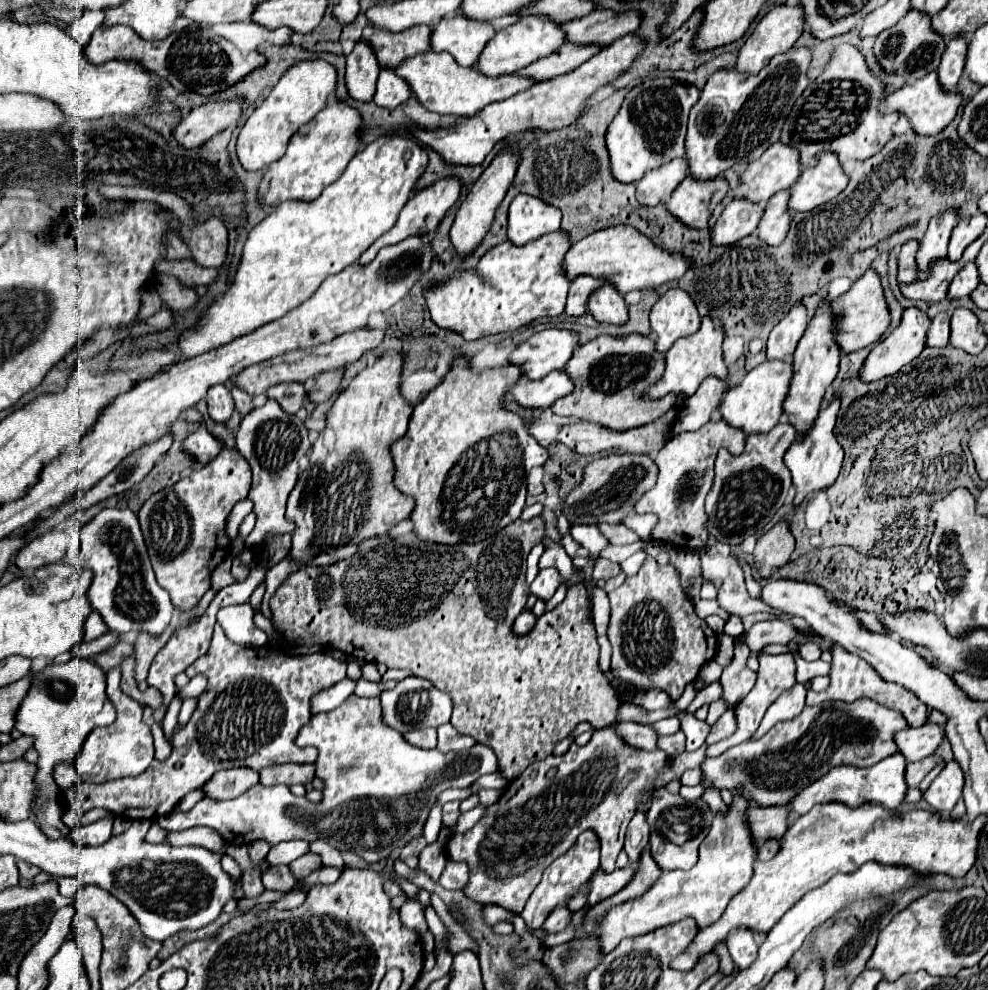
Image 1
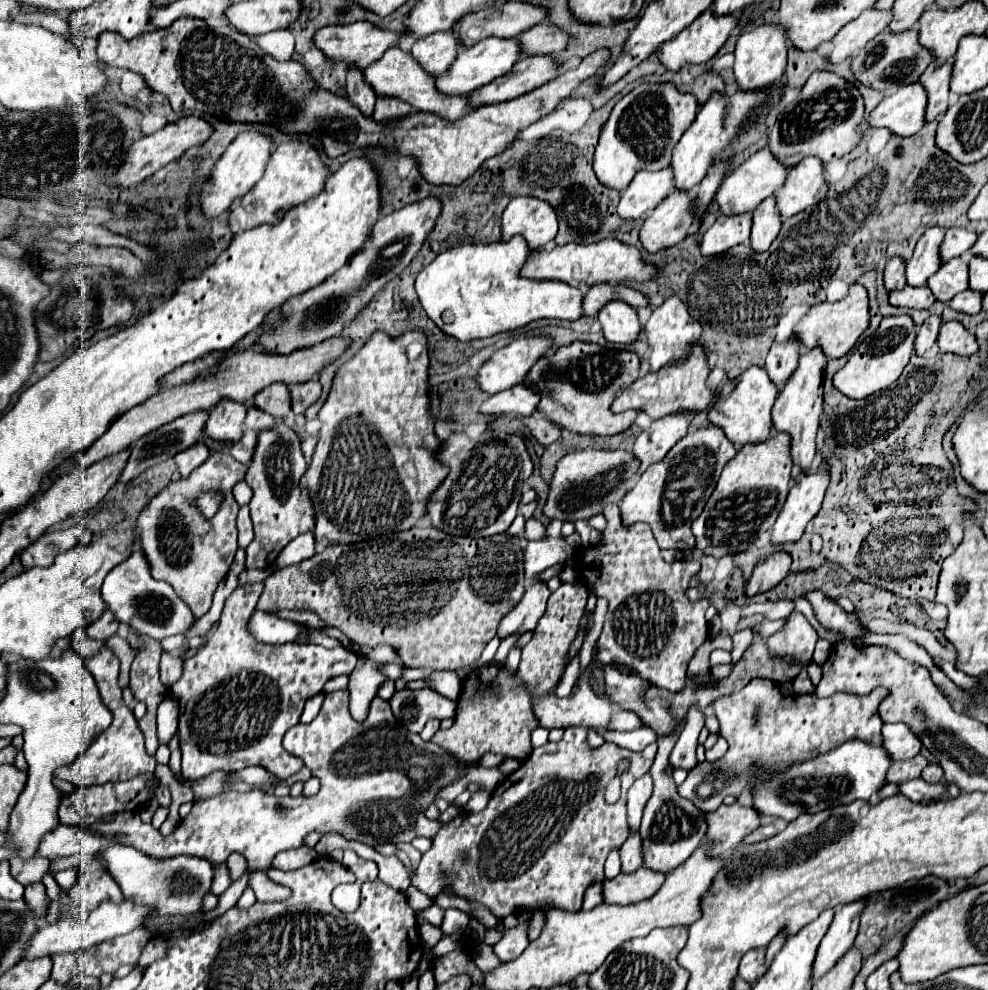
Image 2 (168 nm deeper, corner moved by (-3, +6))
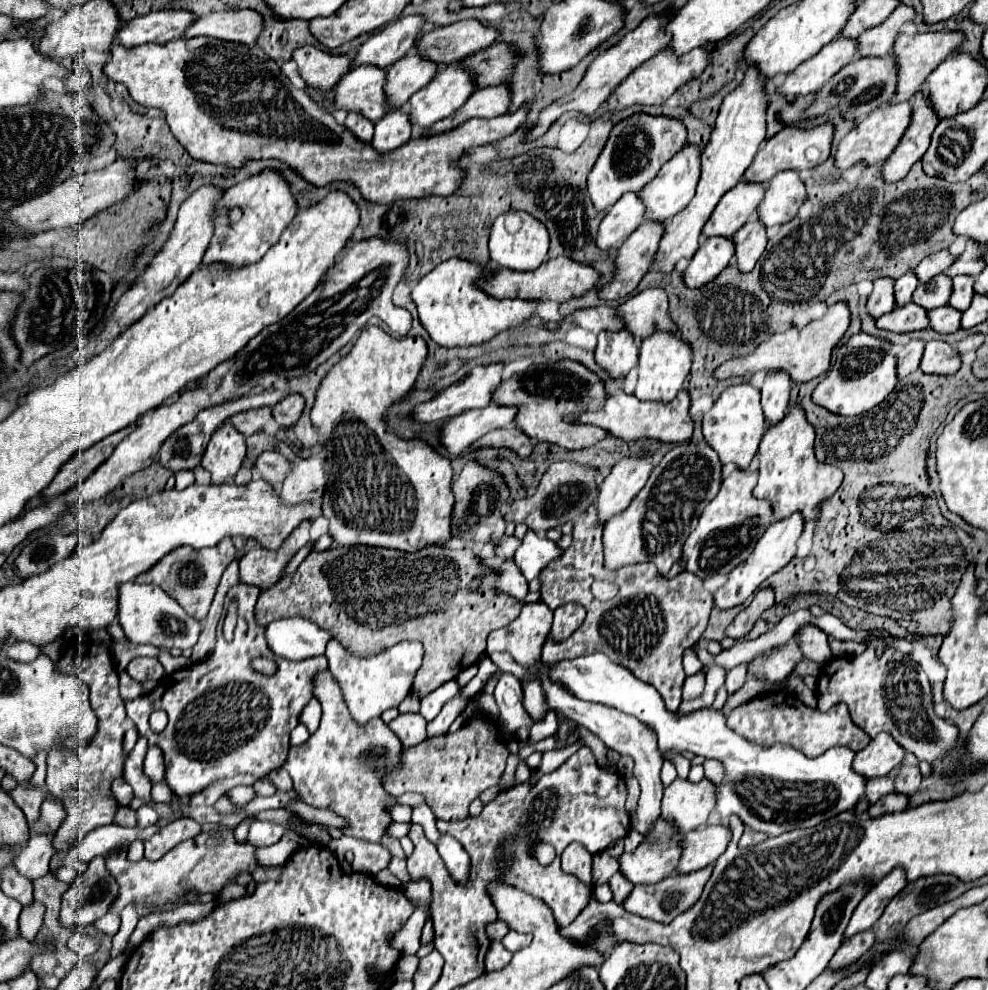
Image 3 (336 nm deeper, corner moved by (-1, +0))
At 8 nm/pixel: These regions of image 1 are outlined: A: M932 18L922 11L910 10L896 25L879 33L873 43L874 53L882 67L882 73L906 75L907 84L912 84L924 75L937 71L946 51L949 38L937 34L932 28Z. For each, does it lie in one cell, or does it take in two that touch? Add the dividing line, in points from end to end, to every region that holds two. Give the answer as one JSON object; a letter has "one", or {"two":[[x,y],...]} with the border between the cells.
{"A":"one"}

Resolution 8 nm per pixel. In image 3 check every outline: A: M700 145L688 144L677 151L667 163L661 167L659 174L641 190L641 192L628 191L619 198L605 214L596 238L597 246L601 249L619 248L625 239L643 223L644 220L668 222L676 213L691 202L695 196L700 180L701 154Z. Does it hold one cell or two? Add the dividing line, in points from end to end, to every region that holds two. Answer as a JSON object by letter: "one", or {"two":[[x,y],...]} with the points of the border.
{"A":{"two":[[640,192],[639,194],[645,207],[645,219]]}}

